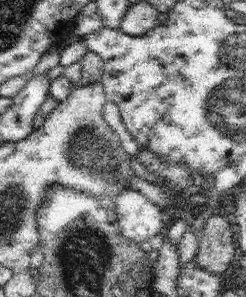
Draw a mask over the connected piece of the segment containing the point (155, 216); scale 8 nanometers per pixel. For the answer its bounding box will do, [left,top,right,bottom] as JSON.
[117,189,167,242]

